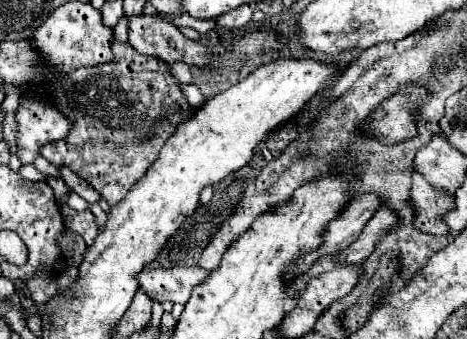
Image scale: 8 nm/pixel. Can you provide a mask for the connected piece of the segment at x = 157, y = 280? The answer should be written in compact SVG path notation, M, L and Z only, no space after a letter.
M184 264L171 268L142 270L136 278L140 290L150 300L156 302L172 302L185 305L195 286L210 276L210 270L200 268L198 264Z

